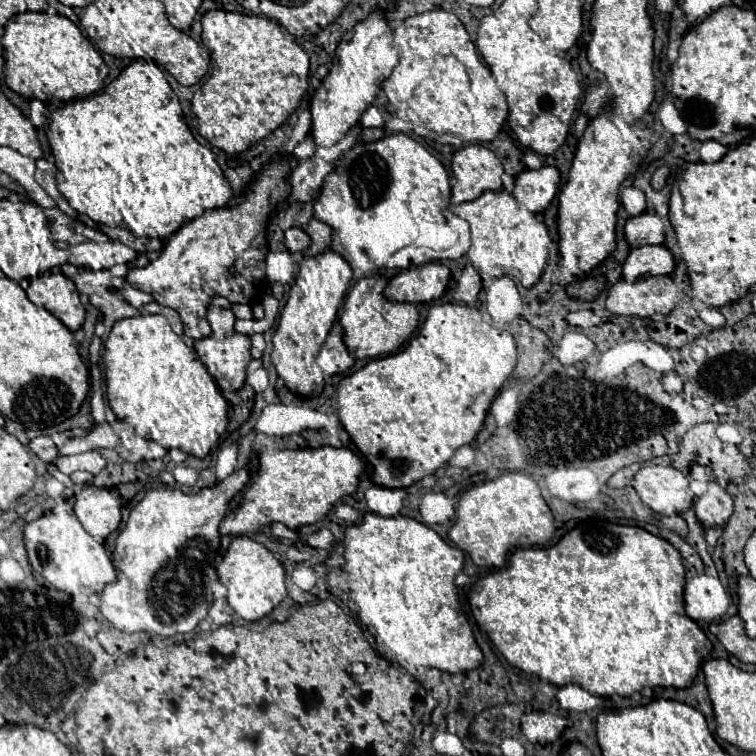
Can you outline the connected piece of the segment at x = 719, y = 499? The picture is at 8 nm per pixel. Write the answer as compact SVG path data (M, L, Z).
M711 481L709 491L697 499L693 509L695 509L697 521L703 525L703 529L723 527L733 513L733 499L719 483Z

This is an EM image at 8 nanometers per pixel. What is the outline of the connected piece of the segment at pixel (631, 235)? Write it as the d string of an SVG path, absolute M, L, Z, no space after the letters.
M647 211L629 217L625 224L625 238L632 248L644 245L661 245L665 241L665 227L657 213Z

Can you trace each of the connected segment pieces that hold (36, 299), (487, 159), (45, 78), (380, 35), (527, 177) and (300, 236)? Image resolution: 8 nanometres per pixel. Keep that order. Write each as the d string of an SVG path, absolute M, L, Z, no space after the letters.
M49 271L31 279L27 297L31 303L45 307L59 317L71 331L77 331L83 325L85 307L79 301L79 291L61 271Z
M467 145L453 155L451 203L463 203L477 199L483 191L501 189L503 165L497 155L483 145Z
M25 11L5 25L5 83L27 99L74 101L101 91L109 73L99 51L67 17Z
M381 9L369 13L367 19L359 21L343 35L333 57L333 67L311 101L311 135L319 147L335 145L353 125L359 123L367 107L377 101L381 83L391 75L397 61L399 53L393 45L393 29L389 25L389 19L385 17L385 11Z
M541 167L541 169L525 169L515 179L513 195L515 199L533 213L543 213L551 203L555 193L559 191L561 173L557 167Z
M291 227L291 229L285 231L285 247L289 249L289 253L305 251L309 245L311 245L311 239L309 239L309 235L303 229Z

